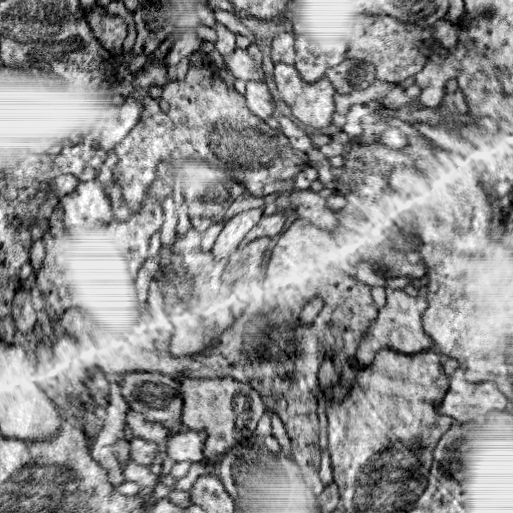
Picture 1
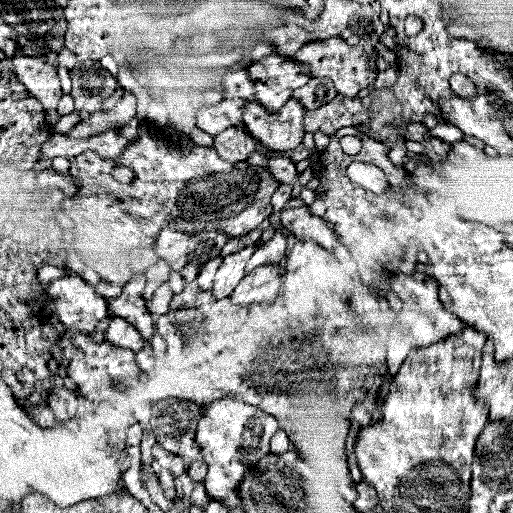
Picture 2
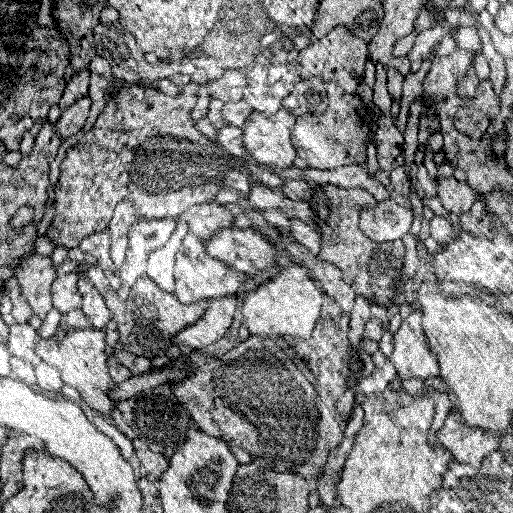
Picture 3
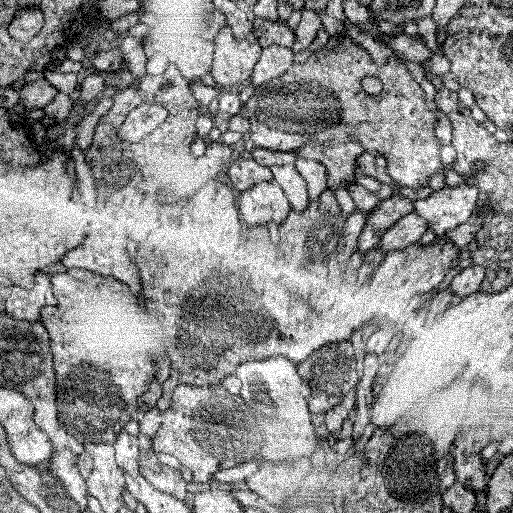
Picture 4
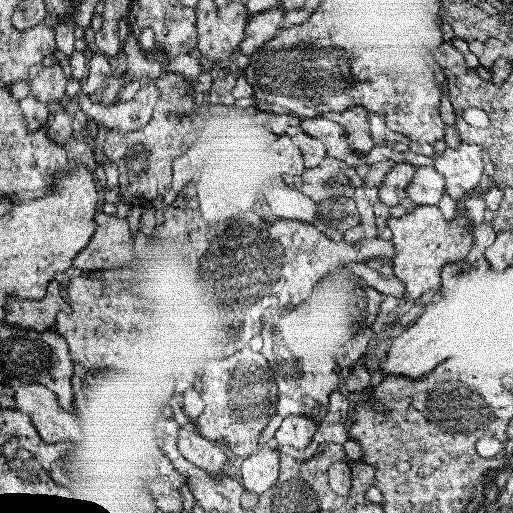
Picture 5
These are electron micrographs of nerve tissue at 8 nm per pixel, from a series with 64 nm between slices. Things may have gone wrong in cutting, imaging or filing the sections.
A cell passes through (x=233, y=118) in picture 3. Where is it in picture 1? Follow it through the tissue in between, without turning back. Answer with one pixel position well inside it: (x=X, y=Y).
(x=241, y=65)

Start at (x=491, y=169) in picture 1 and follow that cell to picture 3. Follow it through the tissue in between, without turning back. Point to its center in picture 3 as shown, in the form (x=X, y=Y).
(x=451, y=195)

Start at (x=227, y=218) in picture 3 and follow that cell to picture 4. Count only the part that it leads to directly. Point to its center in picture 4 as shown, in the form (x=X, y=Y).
(x=264, y=156)

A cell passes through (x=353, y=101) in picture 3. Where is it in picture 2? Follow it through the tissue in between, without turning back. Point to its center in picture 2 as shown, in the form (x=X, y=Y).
(x=346, y=112)

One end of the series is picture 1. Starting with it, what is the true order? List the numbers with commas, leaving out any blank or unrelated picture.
1, 2, 4, 5, 3

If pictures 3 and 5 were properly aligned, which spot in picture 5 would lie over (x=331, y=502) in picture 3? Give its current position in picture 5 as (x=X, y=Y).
(x=180, y=387)

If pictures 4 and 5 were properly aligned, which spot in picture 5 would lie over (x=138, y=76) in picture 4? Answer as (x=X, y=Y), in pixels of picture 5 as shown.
(x=132, y=51)

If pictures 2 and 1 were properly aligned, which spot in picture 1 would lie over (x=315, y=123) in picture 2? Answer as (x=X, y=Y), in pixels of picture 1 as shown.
(x=348, y=111)

